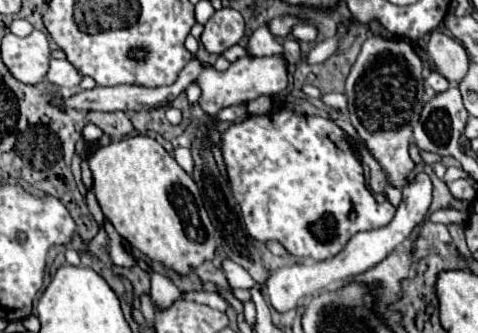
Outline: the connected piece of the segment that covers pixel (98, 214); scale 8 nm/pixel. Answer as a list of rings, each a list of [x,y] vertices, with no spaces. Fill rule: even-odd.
[[[87,190],[87,194],[85,194],[85,202],[87,202],[87,206],[89,206],[89,210],[91,210],[91,214],[95,216],[95,220],[103,226],[103,222],[105,222],[105,216],[103,216],[103,212],[99,210],[99,204],[97,204],[97,200],[95,200],[95,194],[91,192],[91,190]]]

